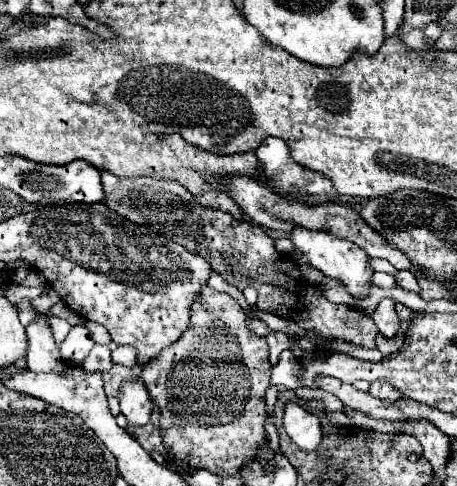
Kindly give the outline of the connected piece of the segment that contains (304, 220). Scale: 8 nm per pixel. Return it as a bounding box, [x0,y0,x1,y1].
[221,176,425,278]

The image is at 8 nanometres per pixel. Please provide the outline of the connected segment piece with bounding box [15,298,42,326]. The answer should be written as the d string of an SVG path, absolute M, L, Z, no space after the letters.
M29 298L19 300L15 306L17 306L17 310L19 310L19 318L21 318L21 324L23 324L23 326L31 324L36 317L42 315L41 313L37 312L33 306L31 306L31 300L29 300Z

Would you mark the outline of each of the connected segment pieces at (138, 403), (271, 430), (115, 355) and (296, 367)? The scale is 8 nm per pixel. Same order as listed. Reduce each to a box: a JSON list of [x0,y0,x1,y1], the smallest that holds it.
[[121,380,153,426],[265,413,279,453],[111,346,137,368],[271,350,301,388]]

